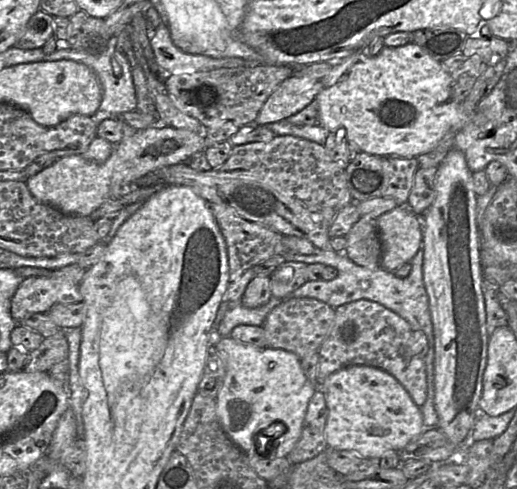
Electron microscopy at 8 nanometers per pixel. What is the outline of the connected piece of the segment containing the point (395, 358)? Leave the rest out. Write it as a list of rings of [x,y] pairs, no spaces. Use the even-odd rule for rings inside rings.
[[[361,299],[335,308],[332,327],[319,348],[318,383],[332,373],[353,365],[367,365],[391,374],[405,388],[417,406],[427,397],[426,366],[422,358],[410,353],[410,324],[385,306]]]

